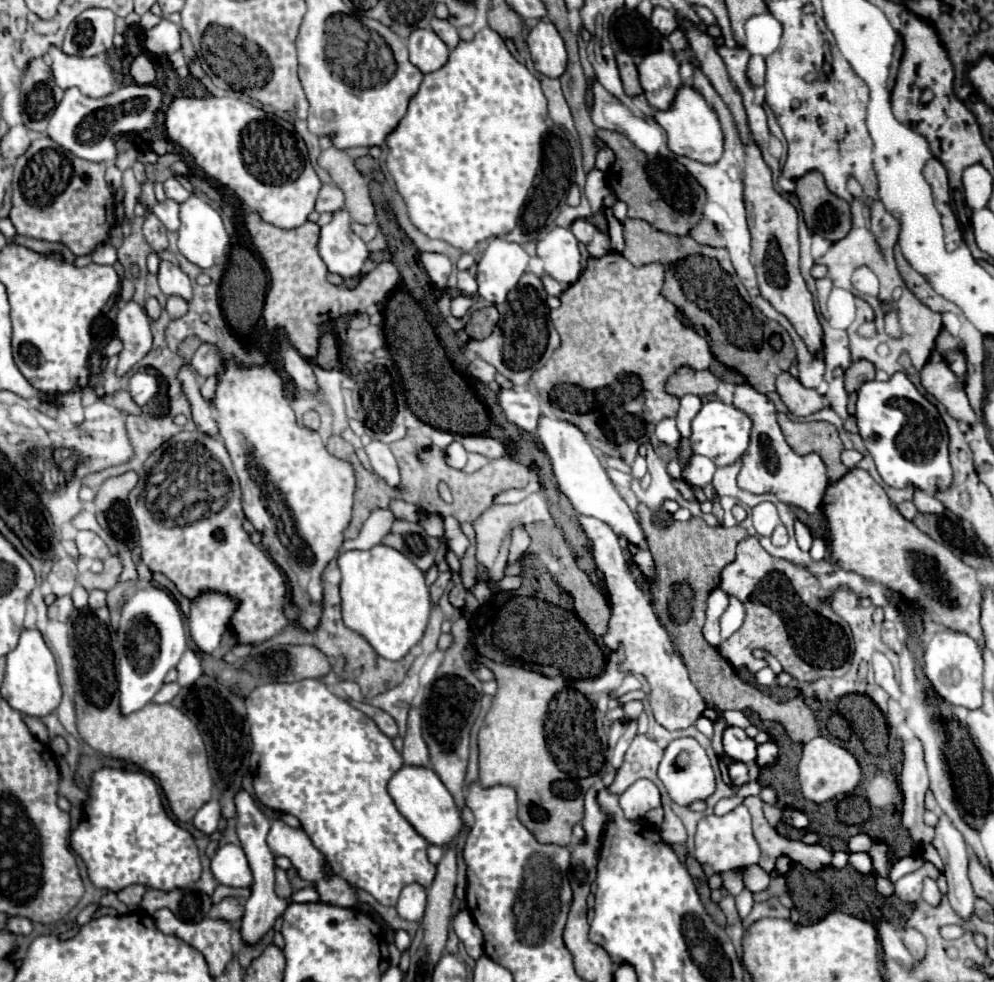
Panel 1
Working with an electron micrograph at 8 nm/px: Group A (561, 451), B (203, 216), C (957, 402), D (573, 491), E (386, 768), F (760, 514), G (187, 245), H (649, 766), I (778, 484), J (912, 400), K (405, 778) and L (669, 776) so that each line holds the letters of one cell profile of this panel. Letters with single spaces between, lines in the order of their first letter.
A D
B G
C
E
F
H
I
J
K
L

